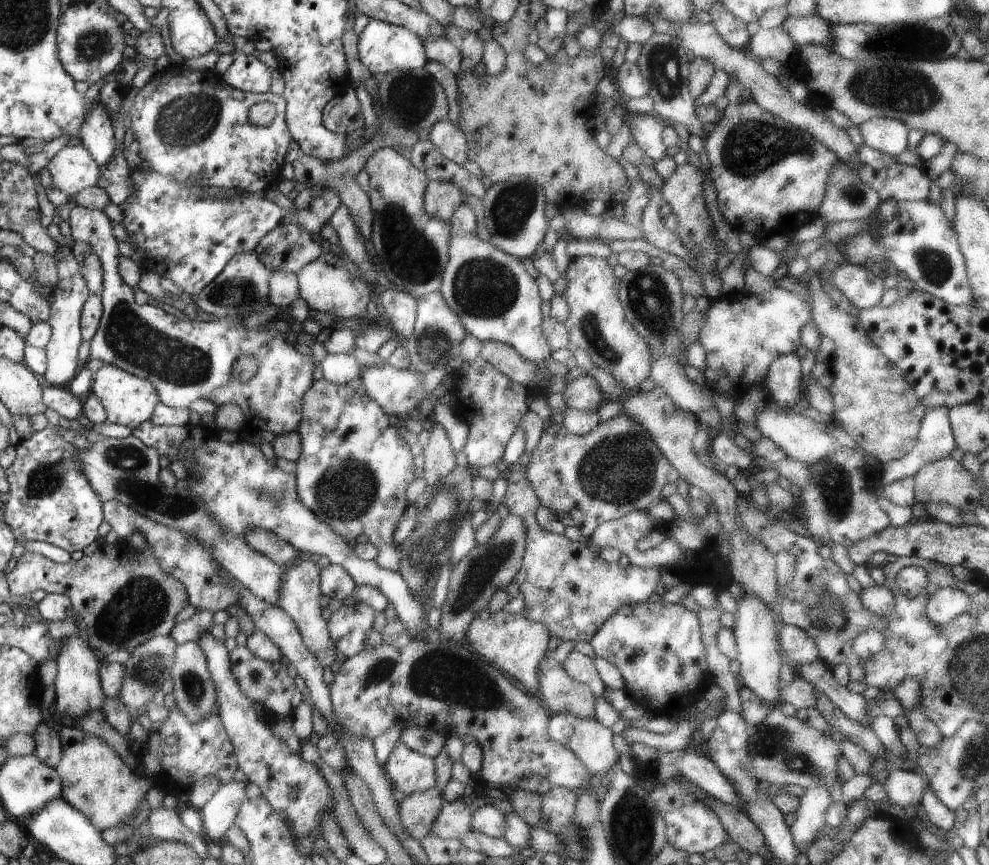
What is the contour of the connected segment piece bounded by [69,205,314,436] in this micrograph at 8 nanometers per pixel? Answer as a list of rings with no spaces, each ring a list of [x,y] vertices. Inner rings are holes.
[[[77,206],[70,212],[70,229],[75,242],[86,242],[90,252],[100,258],[104,272],[104,290],[102,298],[103,314],[98,332],[90,340],[90,357],[102,361],[104,365],[113,365],[132,375],[145,379],[153,384],[160,393],[161,403],[174,409],[189,409],[195,399],[206,399],[215,405],[234,404],[245,415],[246,428],[255,433],[268,431],[275,436],[293,433],[298,430],[304,416],[301,407],[304,405],[305,394],[313,387],[314,362],[310,356],[296,352],[288,342],[286,334],[280,330],[288,330],[290,326],[282,320],[272,320],[264,326],[246,329],[241,323],[244,317],[223,317],[210,322],[200,320],[179,319],[166,314],[160,305],[140,305],[135,301],[135,292],[121,276],[121,254],[118,240],[113,234],[112,220],[102,210],[89,210]],[[240,356],[254,356],[258,362],[258,373],[249,380],[238,381],[231,376],[234,362]]]

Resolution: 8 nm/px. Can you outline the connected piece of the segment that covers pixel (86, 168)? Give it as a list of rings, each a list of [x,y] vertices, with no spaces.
[[[81,143],[62,148],[48,162],[47,169],[52,175],[54,187],[64,192],[69,201],[82,190],[98,187],[100,164]]]

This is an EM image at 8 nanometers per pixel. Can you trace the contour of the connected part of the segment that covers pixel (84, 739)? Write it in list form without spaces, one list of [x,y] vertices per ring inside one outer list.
[[[63,726],[57,734],[62,744],[63,756],[55,770],[60,772],[64,786],[63,798],[66,802],[86,814],[98,830],[122,829],[130,825],[146,790],[154,787],[156,779],[136,776],[136,773],[120,760],[118,750],[114,750],[114,746],[110,746],[105,739],[97,735],[87,734],[84,730],[72,726]]]

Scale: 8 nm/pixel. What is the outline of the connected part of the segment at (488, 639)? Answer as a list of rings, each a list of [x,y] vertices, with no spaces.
[[[488,609],[478,612],[478,616],[468,628],[465,643],[471,651],[485,659],[506,676],[528,692],[537,694],[539,684],[538,666],[546,658],[551,635],[546,626],[538,622],[530,622],[524,613],[489,612]]]

